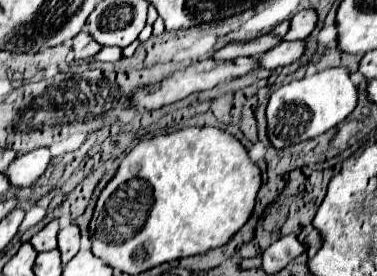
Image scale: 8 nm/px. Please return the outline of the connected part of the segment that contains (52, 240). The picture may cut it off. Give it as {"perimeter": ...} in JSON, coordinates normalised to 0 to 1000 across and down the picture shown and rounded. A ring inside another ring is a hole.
{"perimeter":[[[135,797],[109,841],[98,841],[82,862],[82,884],[98,913],[119,906],[146,906],[151,899],[151,841],[156,841],[156,797]]]}

